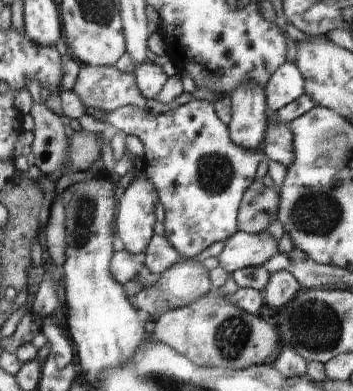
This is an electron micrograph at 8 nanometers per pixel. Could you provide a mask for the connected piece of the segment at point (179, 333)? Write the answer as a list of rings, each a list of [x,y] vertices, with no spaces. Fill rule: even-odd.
[[[212,288],[190,305],[162,313],[151,324],[153,338],[173,347],[200,367],[243,370],[264,363],[276,351],[276,331],[260,317],[234,305],[220,288]]]

